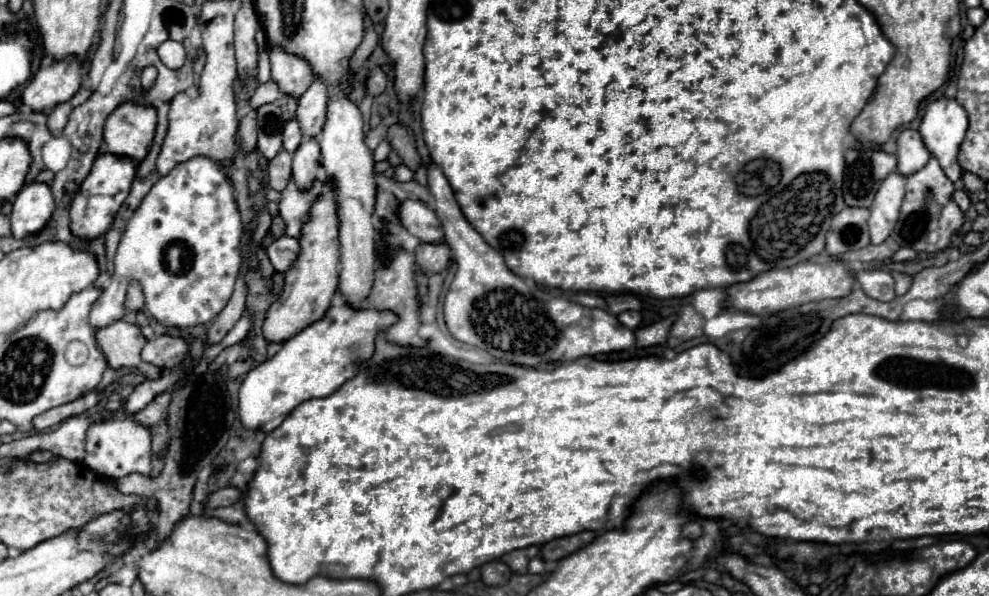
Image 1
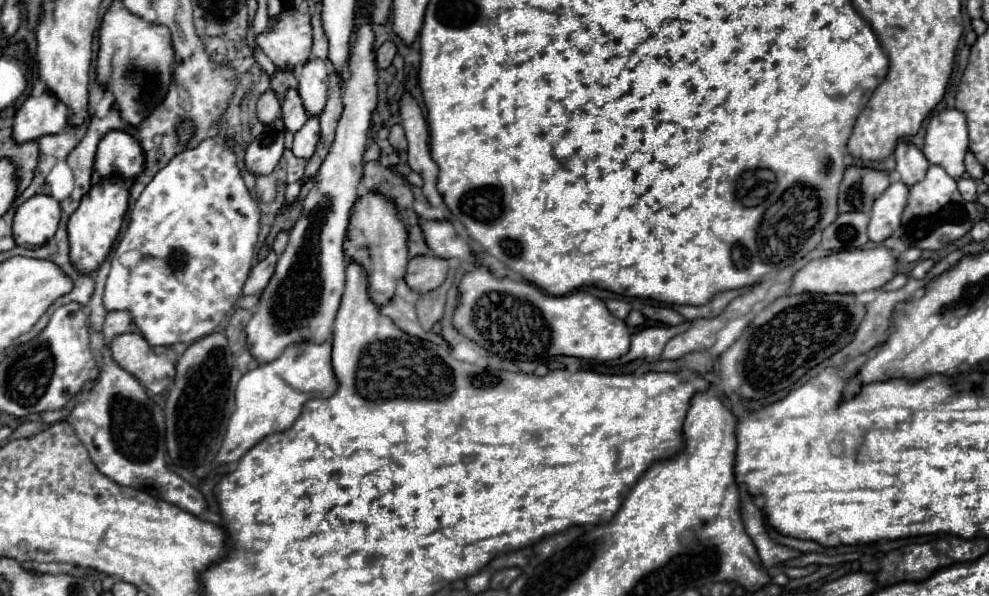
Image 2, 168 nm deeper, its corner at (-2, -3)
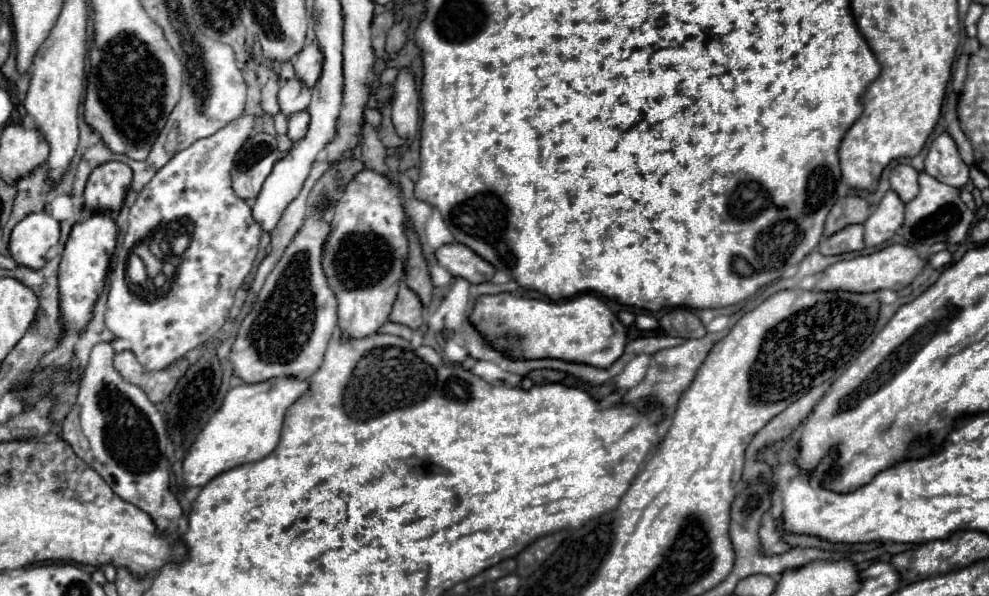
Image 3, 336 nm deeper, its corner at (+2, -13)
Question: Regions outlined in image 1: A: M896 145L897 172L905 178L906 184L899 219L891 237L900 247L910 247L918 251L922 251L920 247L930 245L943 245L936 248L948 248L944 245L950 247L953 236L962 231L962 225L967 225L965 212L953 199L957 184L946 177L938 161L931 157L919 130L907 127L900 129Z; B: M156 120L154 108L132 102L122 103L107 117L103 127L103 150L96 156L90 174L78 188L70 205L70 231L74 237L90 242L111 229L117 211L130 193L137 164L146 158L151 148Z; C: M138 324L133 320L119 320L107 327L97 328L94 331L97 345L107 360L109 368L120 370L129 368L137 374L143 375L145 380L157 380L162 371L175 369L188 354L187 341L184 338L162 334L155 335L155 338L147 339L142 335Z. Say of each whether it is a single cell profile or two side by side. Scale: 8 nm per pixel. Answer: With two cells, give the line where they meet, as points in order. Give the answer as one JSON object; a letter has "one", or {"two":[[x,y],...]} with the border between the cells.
{"A":{"two":[[931,157],[922,168],[904,177]]},"B":{"two":[[102,150],[120,156],[127,156],[136,164]]},"C":{"two":[[147,341],[141,349],[140,356],[162,370]]}}

